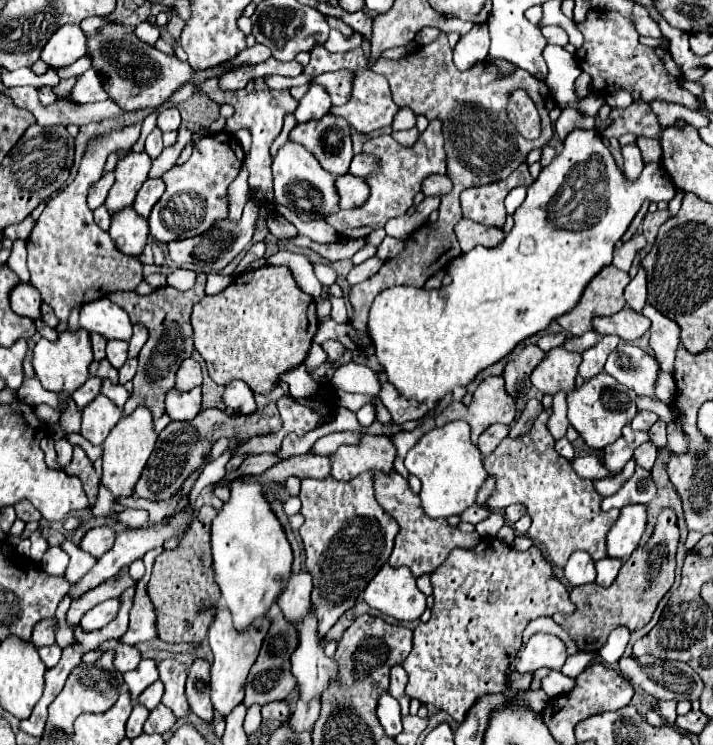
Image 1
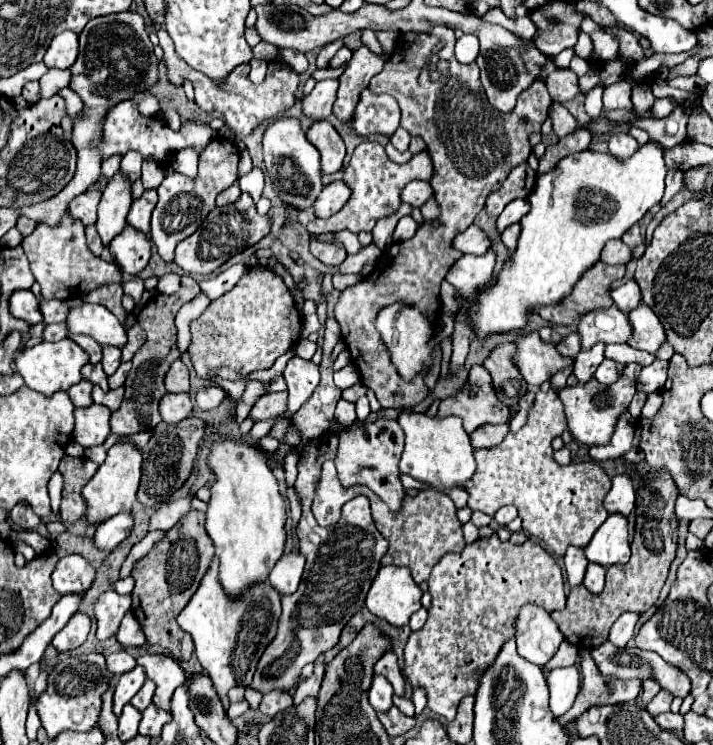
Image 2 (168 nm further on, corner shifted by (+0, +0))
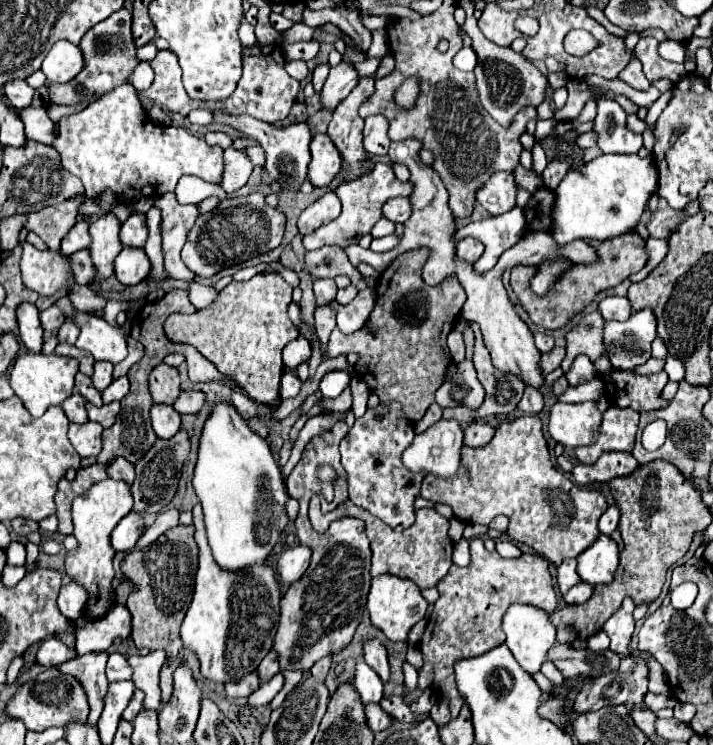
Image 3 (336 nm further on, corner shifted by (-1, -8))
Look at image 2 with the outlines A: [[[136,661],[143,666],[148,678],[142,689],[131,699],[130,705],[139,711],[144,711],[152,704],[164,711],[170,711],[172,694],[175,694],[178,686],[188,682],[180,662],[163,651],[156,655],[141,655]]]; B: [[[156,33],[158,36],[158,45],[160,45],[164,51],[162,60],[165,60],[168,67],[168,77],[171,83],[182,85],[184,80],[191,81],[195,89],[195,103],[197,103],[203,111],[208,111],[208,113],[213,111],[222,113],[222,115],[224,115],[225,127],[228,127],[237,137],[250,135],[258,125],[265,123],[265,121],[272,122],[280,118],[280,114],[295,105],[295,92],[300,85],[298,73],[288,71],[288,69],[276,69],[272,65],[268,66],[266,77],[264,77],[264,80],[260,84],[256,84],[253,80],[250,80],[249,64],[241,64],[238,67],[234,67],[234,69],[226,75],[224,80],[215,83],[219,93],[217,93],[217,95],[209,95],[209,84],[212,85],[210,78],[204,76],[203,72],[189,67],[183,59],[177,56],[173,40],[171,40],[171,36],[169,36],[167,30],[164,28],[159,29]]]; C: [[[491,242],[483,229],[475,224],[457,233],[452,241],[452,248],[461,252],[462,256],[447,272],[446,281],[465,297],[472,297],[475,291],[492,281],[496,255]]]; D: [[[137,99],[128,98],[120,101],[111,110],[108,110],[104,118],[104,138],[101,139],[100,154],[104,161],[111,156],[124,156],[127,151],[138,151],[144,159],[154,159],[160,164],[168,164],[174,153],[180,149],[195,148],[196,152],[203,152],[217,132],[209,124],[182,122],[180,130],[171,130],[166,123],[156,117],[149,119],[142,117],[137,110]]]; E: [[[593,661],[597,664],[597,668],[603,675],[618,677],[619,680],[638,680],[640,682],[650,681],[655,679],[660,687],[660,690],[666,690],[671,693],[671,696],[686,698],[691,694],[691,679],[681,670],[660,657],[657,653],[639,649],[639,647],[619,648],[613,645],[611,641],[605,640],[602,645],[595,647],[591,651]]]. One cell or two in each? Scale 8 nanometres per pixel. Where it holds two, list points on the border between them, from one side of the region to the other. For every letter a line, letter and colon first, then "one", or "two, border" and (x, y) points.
A: two, border (147, 678), (150, 678), (155, 683), (154, 694), (151, 698), (153, 703)
B: one
C: two, border (492, 249), (484, 254), (462, 255)
D: one
E: one

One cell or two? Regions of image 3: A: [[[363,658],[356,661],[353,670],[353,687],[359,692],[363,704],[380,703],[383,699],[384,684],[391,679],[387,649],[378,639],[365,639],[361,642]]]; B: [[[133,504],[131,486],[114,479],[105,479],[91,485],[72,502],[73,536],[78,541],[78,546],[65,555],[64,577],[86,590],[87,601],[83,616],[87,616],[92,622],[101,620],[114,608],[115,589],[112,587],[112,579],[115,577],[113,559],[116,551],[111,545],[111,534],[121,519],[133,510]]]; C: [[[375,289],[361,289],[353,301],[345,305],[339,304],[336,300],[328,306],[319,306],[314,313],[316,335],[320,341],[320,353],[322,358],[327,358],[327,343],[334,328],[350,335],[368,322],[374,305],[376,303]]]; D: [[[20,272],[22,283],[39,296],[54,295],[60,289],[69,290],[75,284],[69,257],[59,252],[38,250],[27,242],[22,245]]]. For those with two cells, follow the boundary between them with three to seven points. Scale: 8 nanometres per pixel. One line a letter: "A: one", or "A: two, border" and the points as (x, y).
A: two, border (361, 659), (374, 671), (384, 683)
B: one
C: two, border (328, 305), (336, 310), (337, 327)
D: one

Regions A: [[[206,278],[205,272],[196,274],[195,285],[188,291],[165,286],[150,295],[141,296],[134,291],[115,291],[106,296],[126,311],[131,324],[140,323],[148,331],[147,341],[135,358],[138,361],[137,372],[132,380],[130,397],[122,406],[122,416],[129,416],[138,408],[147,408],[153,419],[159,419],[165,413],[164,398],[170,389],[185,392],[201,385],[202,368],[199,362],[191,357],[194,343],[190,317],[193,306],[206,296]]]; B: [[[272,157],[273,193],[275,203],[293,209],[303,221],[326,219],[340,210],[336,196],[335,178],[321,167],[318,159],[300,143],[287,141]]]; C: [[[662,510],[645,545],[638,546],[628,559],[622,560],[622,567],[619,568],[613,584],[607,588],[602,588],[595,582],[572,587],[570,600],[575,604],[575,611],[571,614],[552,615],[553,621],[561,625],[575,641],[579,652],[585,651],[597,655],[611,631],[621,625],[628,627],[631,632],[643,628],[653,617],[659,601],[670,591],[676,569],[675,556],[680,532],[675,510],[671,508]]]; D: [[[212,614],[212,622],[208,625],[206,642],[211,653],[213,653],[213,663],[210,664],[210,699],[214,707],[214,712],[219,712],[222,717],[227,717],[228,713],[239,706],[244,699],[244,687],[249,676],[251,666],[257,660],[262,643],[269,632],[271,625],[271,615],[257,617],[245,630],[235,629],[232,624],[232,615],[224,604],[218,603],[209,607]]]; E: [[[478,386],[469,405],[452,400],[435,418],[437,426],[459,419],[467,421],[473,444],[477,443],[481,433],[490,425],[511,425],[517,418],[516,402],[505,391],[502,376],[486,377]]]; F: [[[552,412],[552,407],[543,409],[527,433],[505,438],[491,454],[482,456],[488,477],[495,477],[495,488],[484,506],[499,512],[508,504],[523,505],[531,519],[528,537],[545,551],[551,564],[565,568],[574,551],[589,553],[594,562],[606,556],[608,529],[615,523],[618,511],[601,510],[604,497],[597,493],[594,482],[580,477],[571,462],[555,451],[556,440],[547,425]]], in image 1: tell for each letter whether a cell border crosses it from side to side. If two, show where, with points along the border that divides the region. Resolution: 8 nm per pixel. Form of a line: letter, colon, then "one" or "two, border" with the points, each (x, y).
A: two, border (190, 357), (185, 358), (176, 369), (174, 387)
B: one
C: one
D: one
E: one
F: one

